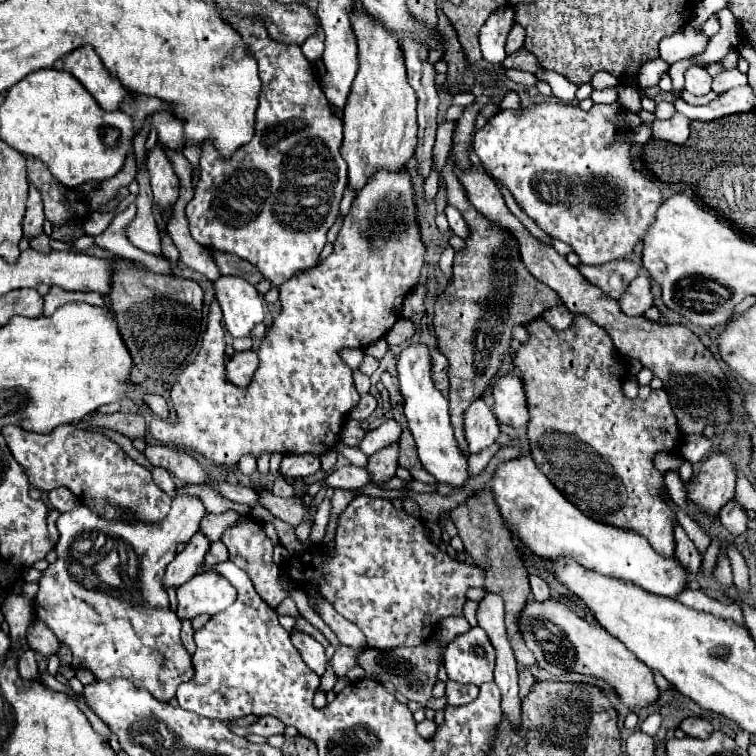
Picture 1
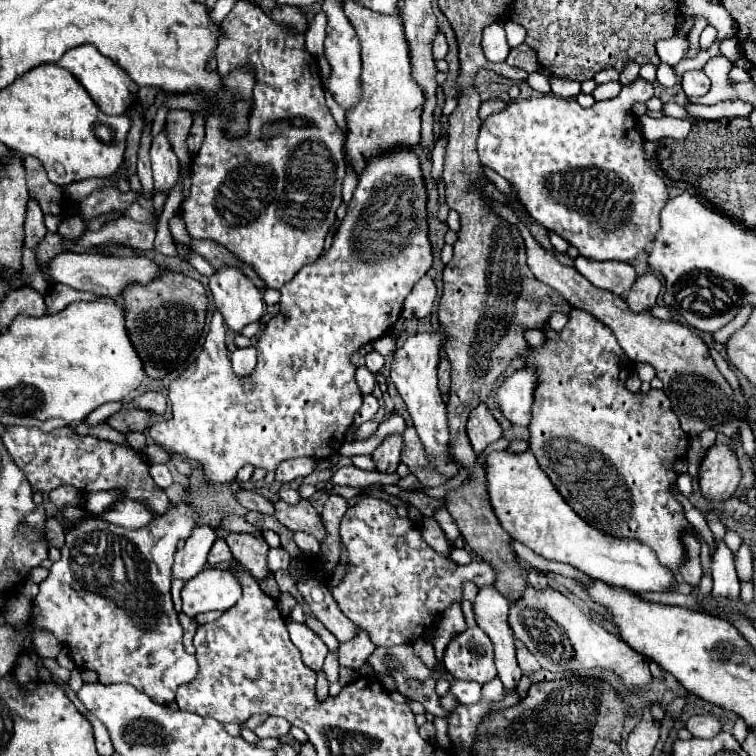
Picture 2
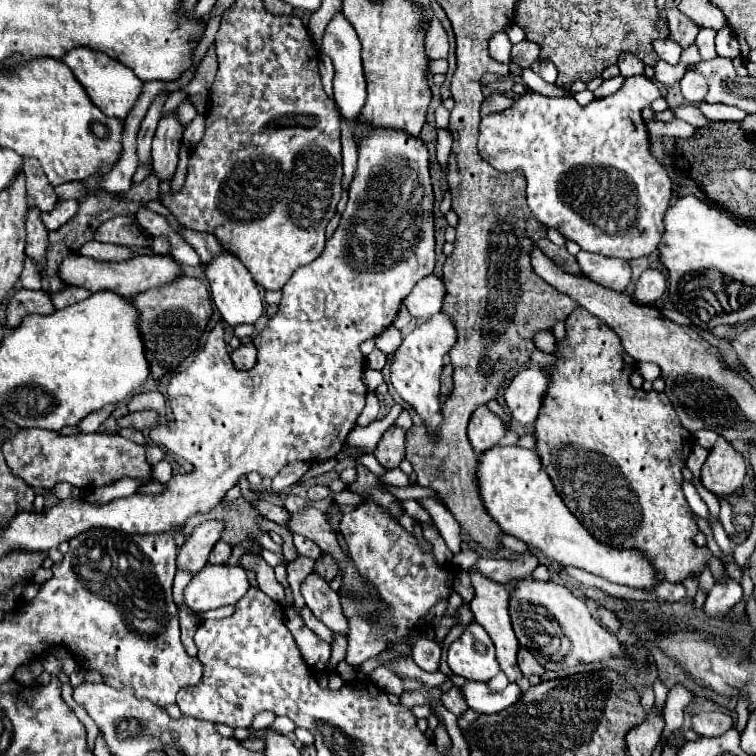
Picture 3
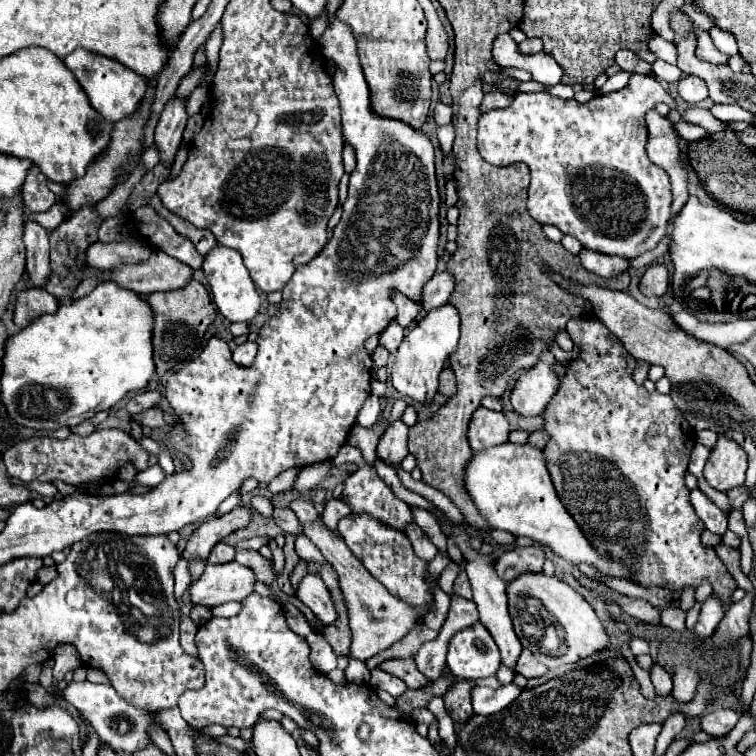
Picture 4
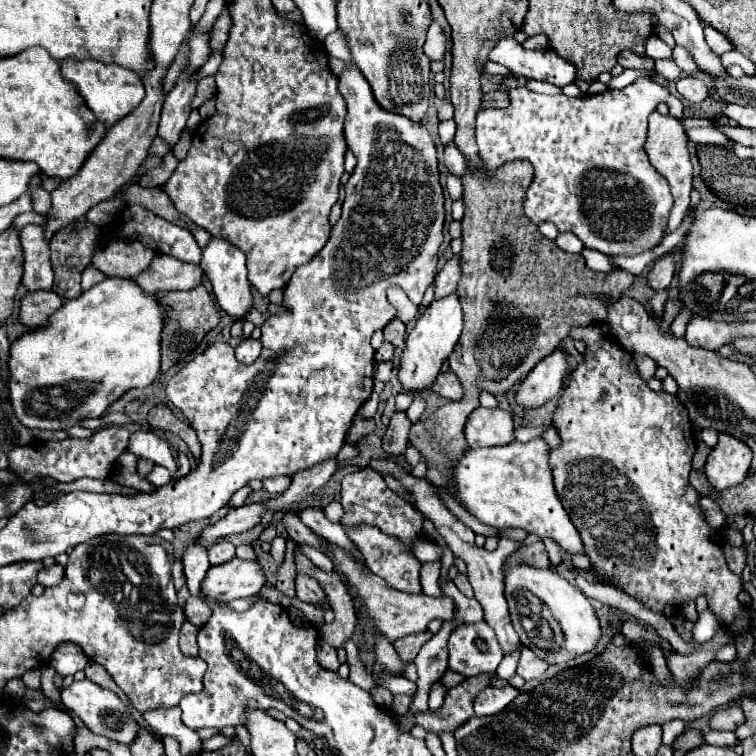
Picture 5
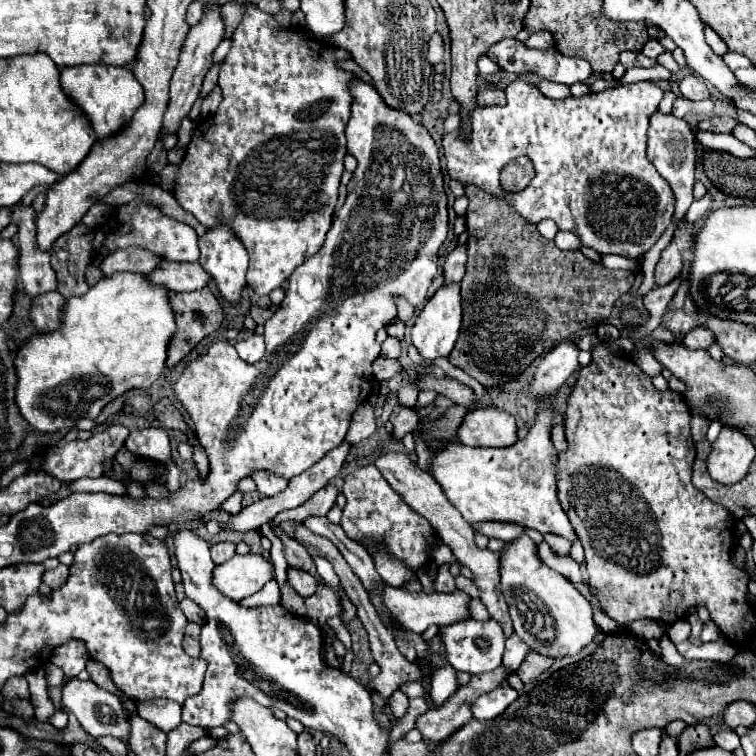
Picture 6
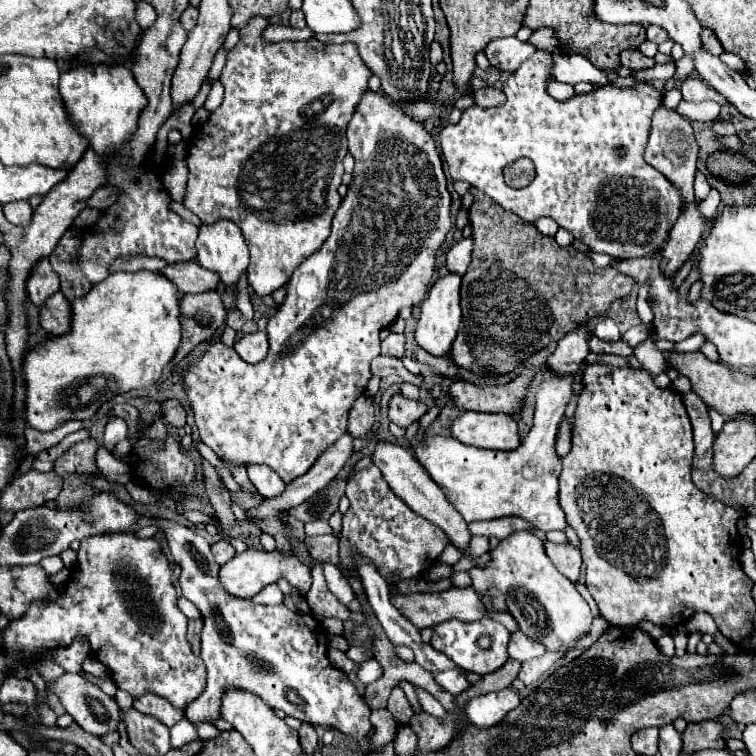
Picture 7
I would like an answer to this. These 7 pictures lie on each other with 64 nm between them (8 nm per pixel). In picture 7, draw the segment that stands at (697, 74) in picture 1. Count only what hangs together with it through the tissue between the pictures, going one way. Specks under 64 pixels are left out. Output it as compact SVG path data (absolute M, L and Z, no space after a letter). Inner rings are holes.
M688 78L682 82L682 98L686 102L704 102L704 100L714 100L718 102L720 106L730 106L730 102L720 94L716 92L714 88L708 88L708 84L704 84L702 80L698 78Z

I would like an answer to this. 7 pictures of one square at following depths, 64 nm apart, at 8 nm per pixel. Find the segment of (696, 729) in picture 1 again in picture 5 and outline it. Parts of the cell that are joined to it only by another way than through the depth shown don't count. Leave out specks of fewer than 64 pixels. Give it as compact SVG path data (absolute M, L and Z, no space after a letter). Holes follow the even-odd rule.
M736 702L736 704L728 706L728 708L718 710L718 712L712 716L710 726L712 726L714 730L734 730L734 728L740 726L744 720L746 720L744 710L742 710L740 702Z

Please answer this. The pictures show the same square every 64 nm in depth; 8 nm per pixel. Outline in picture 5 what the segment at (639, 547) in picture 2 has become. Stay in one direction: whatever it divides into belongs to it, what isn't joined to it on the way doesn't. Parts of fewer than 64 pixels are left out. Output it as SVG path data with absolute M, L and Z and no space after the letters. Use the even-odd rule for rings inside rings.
M542 436L530 442L510 442L506 446L466 450L450 464L450 484L444 488L468 514L494 528L522 528L540 538L554 538L568 554L584 552L582 540L556 496L552 468L548 464L550 446Z

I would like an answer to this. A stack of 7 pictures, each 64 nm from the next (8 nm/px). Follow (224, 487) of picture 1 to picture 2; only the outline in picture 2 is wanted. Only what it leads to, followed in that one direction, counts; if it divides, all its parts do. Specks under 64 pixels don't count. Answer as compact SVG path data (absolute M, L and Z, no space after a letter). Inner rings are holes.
M240 490L236 494L236 498L240 500L240 504L248 510L254 510L254 512L260 512L260 514L266 514L266 516L274 516L274 504L270 500L266 500L264 496L252 492L252 490Z

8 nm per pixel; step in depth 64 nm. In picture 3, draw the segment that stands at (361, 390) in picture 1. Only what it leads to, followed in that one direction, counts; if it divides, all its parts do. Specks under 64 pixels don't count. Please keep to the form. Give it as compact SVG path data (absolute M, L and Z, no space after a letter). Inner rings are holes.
M366 368L362 380L368 390L368 393L375 392L376 388L384 381L381 371Z

